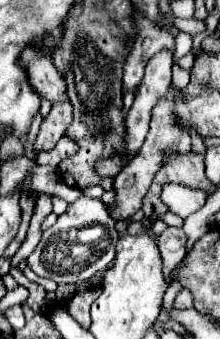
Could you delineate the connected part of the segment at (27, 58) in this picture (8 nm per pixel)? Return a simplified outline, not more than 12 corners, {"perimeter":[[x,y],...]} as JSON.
{"perimeter":[[23,49],[31,85],[49,101],[67,97],[51,57]]}

